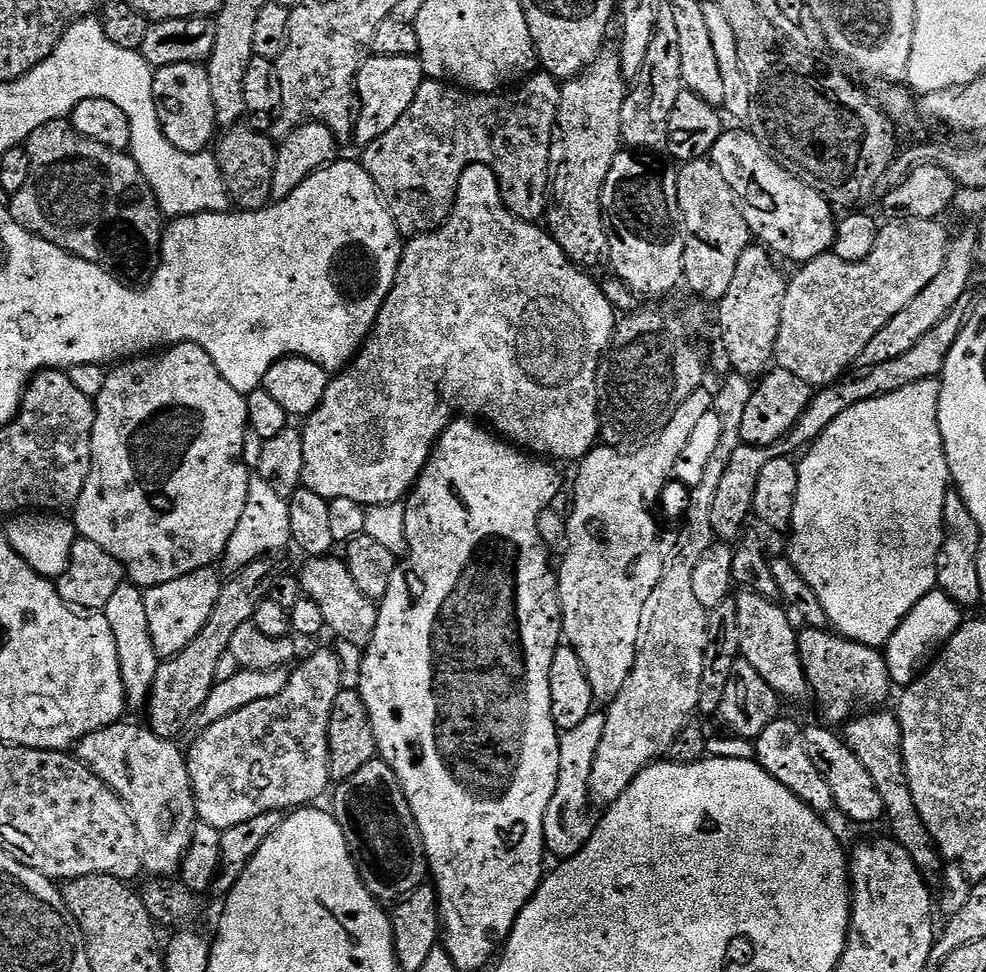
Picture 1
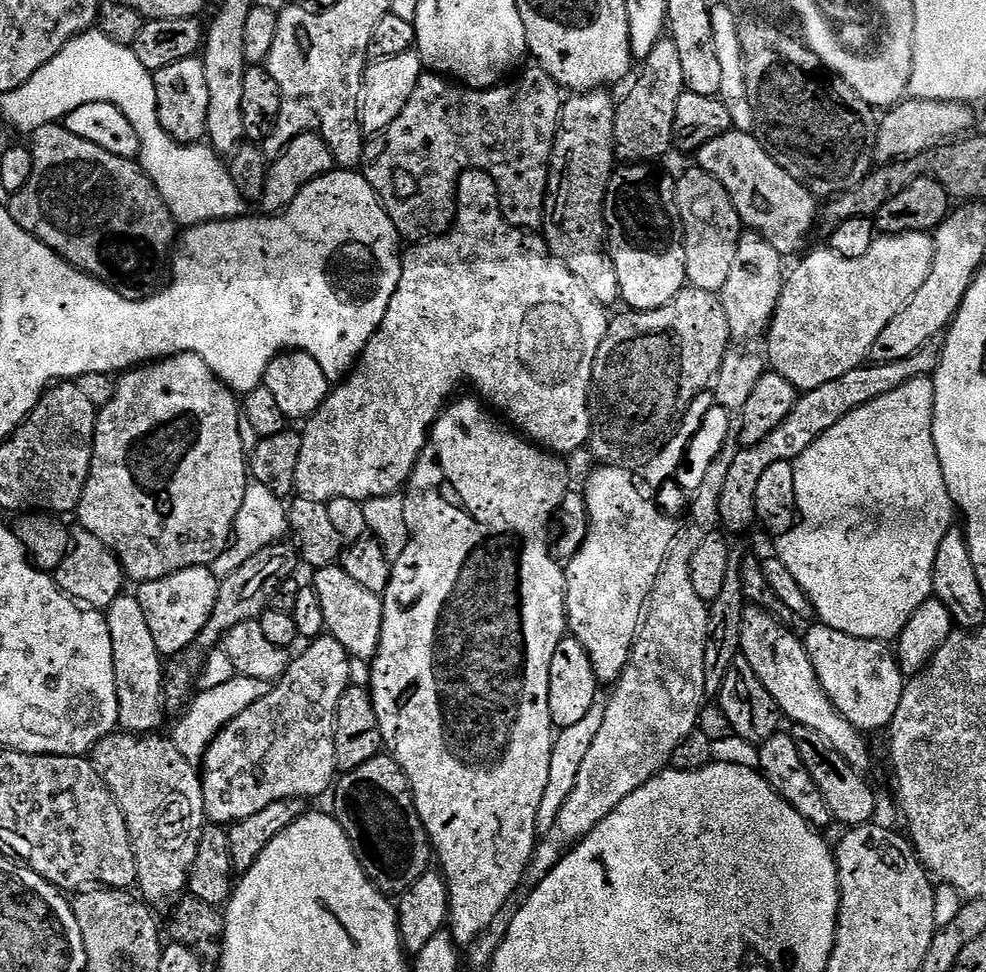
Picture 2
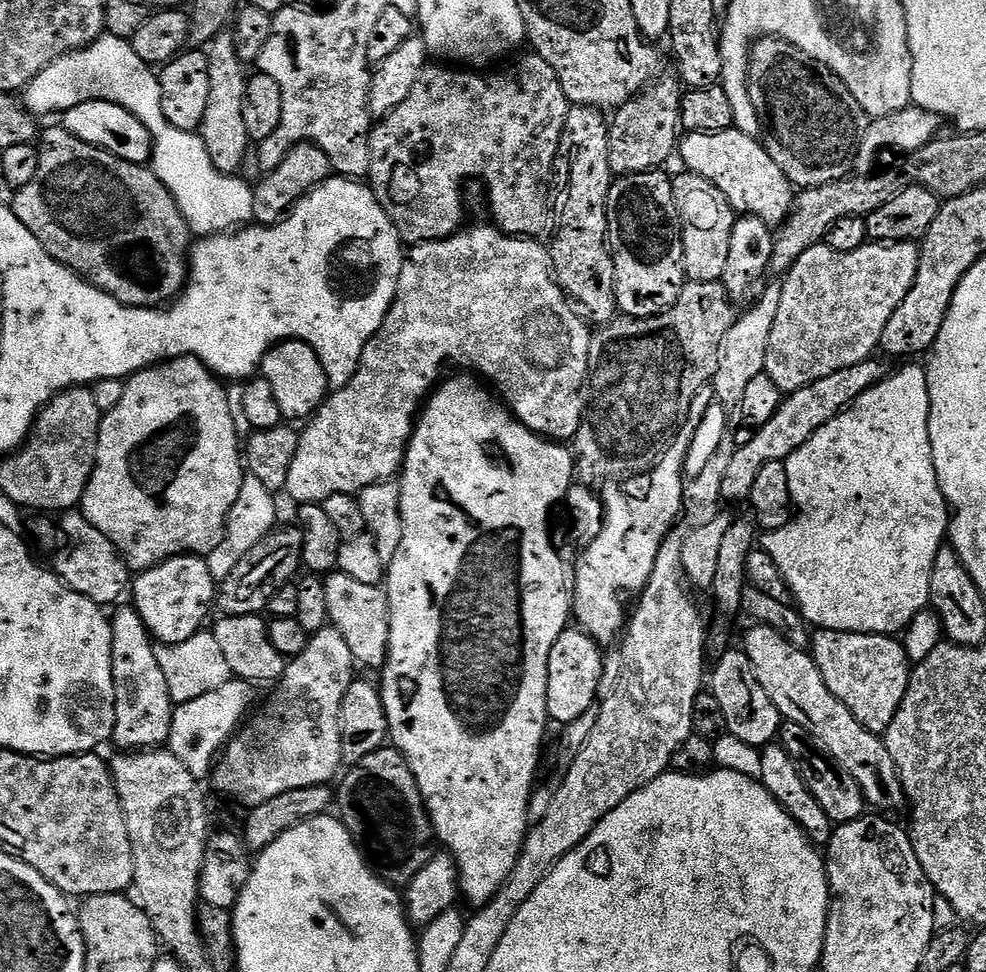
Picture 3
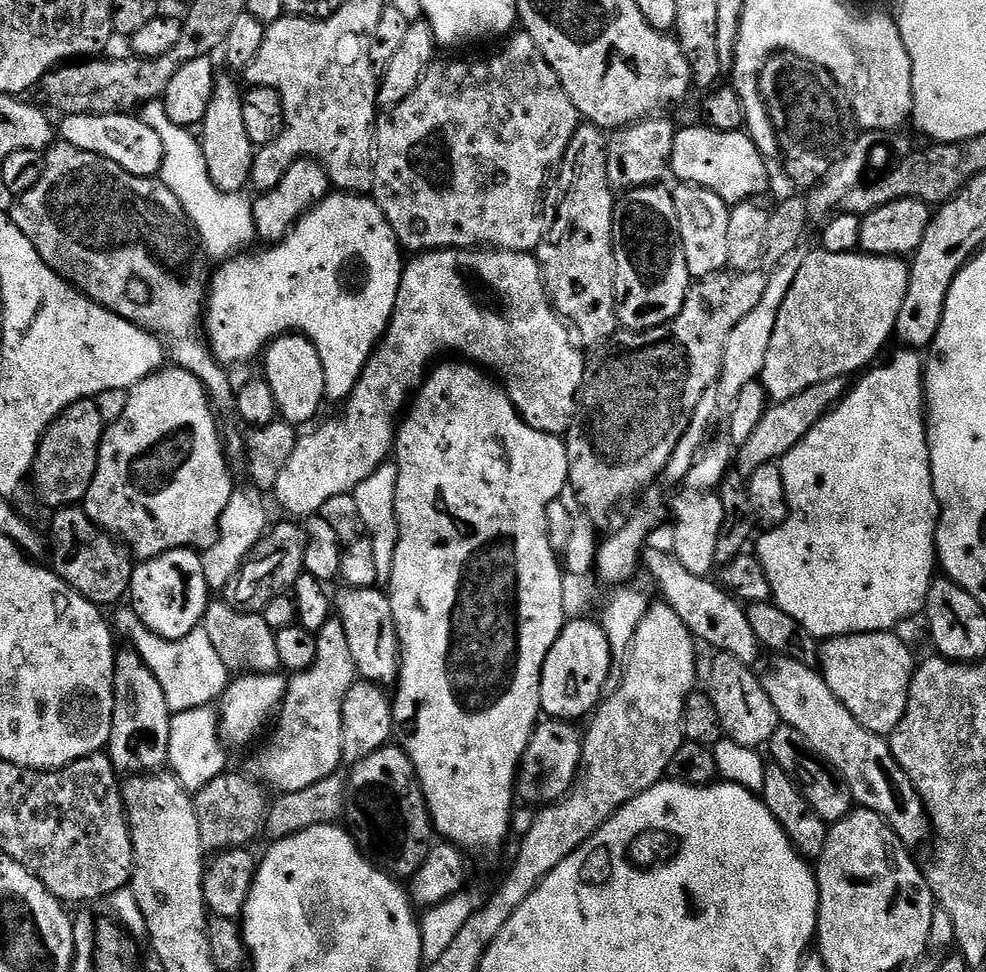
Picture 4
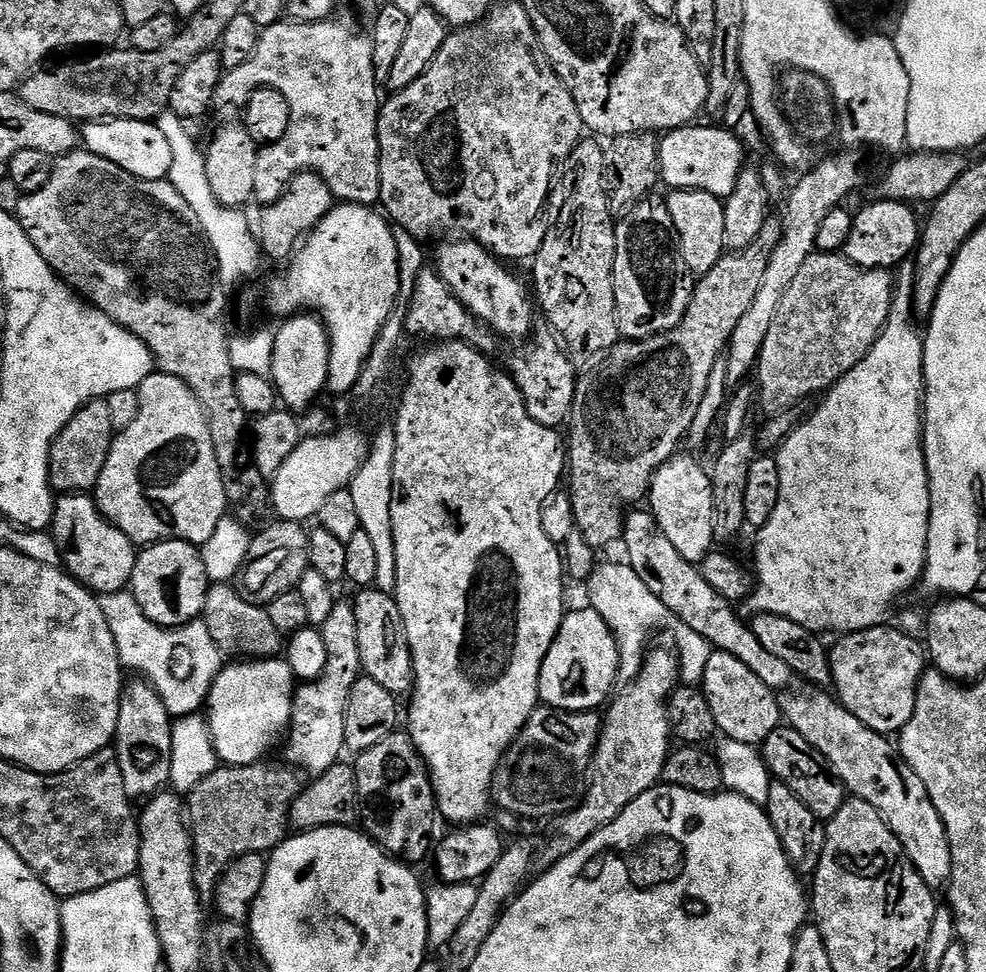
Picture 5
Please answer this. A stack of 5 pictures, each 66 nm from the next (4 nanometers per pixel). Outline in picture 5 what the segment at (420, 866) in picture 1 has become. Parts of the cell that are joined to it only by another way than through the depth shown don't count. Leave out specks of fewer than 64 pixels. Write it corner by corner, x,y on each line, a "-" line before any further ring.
397,730
382,738
378,746
370,746
370,750
359,753
355,757
356,770
356,795
362,805
362,825
367,836
384,849
389,856
399,858
409,865
417,866
424,859
429,859
434,848
436,832
436,820
438,821
438,809
436,806
436,791
432,788
432,777
428,774
428,767
420,757
420,752
414,746
412,737
407,731

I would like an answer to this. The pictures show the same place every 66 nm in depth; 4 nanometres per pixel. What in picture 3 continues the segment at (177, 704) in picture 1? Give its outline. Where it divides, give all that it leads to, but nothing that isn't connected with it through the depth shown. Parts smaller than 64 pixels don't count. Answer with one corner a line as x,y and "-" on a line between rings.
277,527
271,531
264,540
256,546
244,558
238,562
238,566
230,571
230,576
219,585
218,608
226,616
259,616
265,611
278,590
282,590
288,584
297,579
296,571
301,571
304,558
304,536
299,527

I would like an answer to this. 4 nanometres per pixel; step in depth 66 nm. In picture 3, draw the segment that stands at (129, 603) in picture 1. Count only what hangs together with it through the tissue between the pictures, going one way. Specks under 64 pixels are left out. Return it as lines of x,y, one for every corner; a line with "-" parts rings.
117,607
116,613
111,613
110,623
112,625
112,673
114,674
114,730
112,740
117,744
117,749
125,753
138,753
141,750
159,749
167,745
170,738
170,726
172,725
172,709
174,703
167,685
166,677
155,657
157,645
154,637
148,631
142,618
136,613
135,607

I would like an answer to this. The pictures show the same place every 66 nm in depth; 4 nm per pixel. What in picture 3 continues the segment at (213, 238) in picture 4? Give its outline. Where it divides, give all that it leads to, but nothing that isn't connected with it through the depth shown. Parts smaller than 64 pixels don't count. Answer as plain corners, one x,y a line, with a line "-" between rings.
105,34
87,48
79,48
76,52
67,52
49,68
42,70
42,74
38,74
38,78
31,80
28,87
22,92
23,107
27,108
36,118
48,116
51,112
63,114
87,100
114,102
118,106
130,110
130,114
134,114
134,118
138,118
138,122
142,122
142,126
146,126
146,130
150,130
152,139
150,167
152,172
160,179
162,186
166,186
166,190
170,190
174,202
178,202
178,210
182,210
193,237
218,236
253,223
253,185
247,184
244,180
236,180
240,178
218,170
214,166
214,162
210,162
210,154
206,151
206,142
202,142
202,138
196,132
178,130
178,126
170,126
170,122
166,122
166,114
162,114
160,77
149,64
142,62
142,58
138,58
138,54
134,54
129,41

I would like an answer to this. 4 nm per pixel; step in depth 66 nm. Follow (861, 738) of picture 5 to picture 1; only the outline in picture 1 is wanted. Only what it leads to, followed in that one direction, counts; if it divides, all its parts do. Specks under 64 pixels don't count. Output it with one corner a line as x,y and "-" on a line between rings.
740,590
735,593
734,599
738,610
741,657
750,662
750,666
754,666
754,670
758,670
762,678
766,678
777,696
785,701
800,700
804,695
807,697
810,689
806,674
802,670
796,641
798,628
797,625
792,625
793,617
777,601
767,600
762,594

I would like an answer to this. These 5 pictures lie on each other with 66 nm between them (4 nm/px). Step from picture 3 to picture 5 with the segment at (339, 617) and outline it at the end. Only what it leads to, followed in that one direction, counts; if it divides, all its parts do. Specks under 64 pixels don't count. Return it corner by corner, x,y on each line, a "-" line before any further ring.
360,590
355,594
352,609
354,618
358,618
358,654
363,675
374,678
374,682
391,692
411,693
414,687
412,655
395,595
379,590

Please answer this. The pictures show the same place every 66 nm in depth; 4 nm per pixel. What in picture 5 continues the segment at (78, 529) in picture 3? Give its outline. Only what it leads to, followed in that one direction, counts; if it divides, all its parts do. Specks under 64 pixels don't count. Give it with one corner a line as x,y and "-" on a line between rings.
86,492
57,495
52,506
50,533
61,552
63,571
89,592
104,596
123,592
131,585
137,545
102,515
95,495

